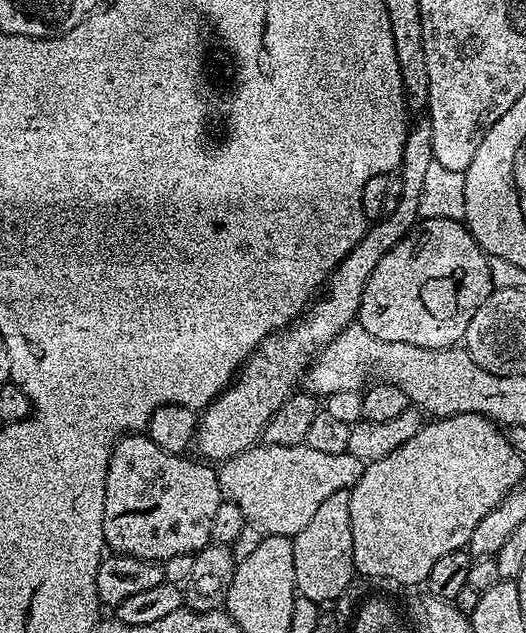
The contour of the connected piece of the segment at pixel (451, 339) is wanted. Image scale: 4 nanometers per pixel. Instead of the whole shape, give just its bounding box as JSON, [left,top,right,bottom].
[357,218,495,348]

